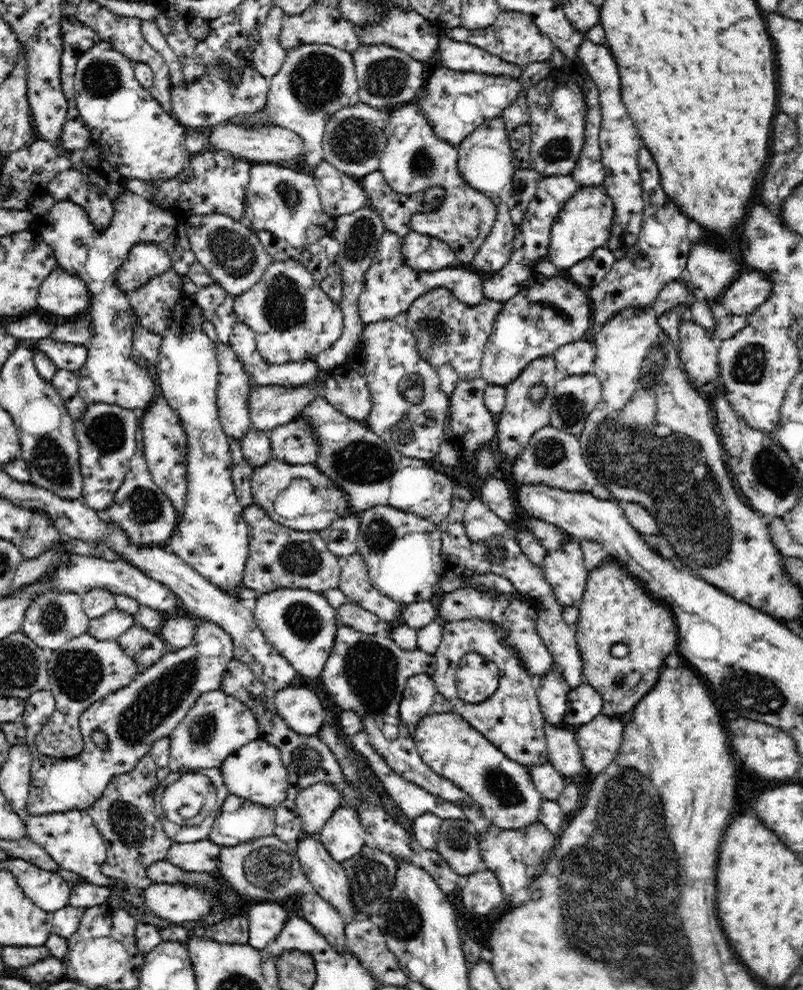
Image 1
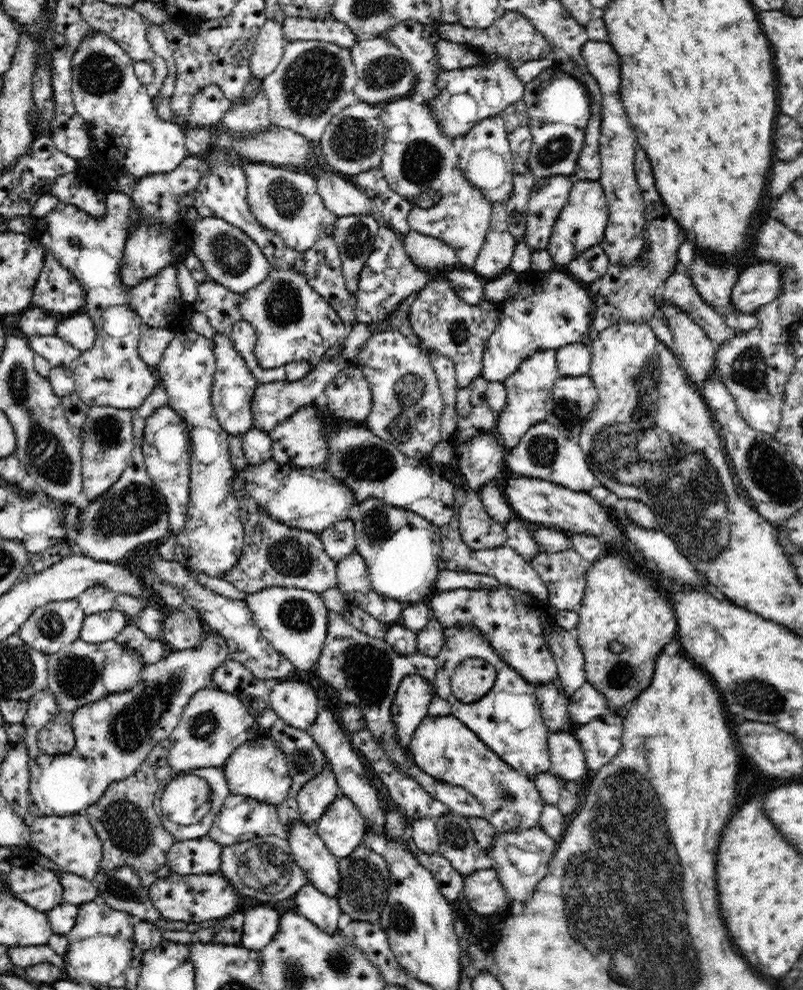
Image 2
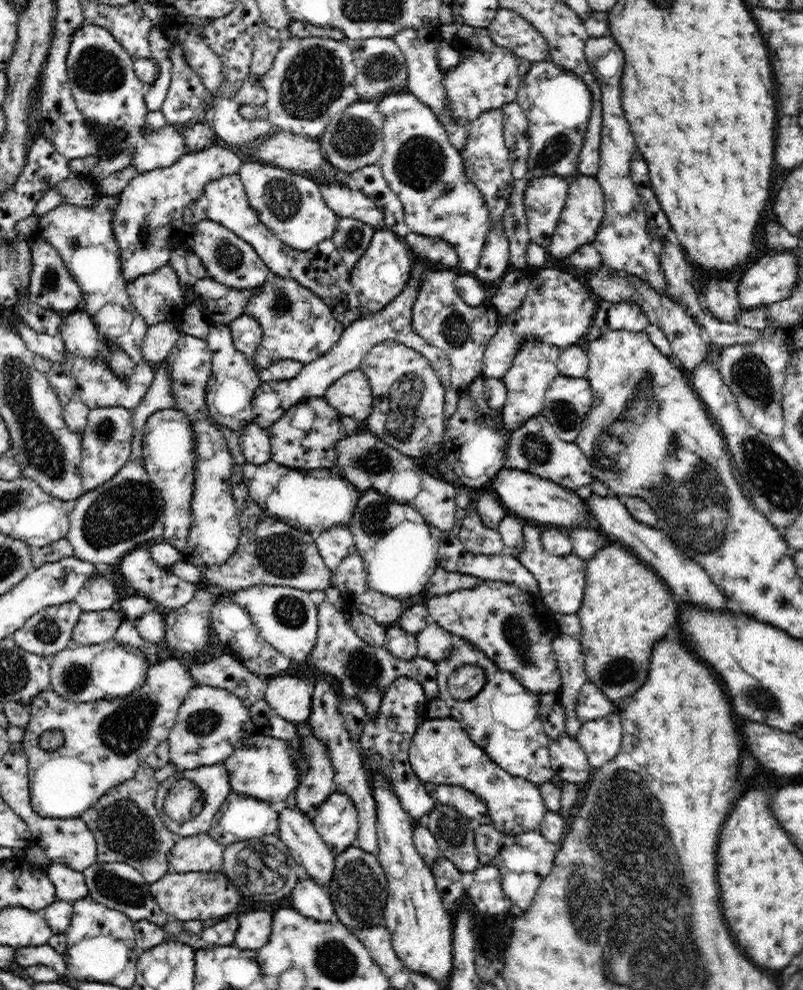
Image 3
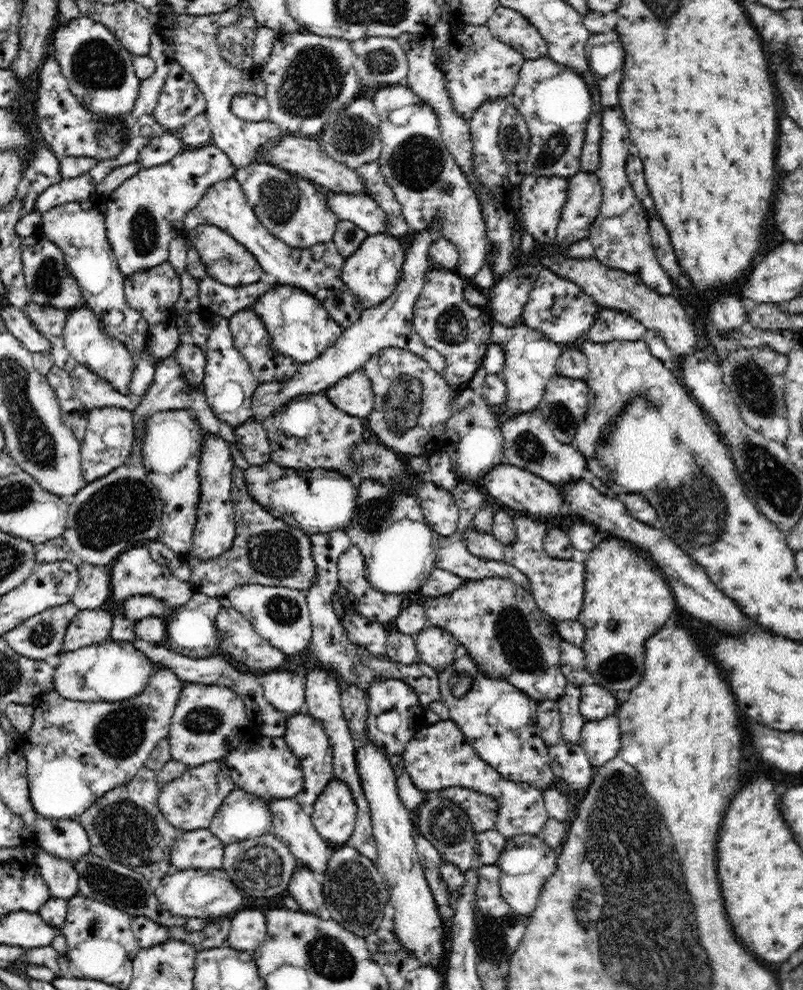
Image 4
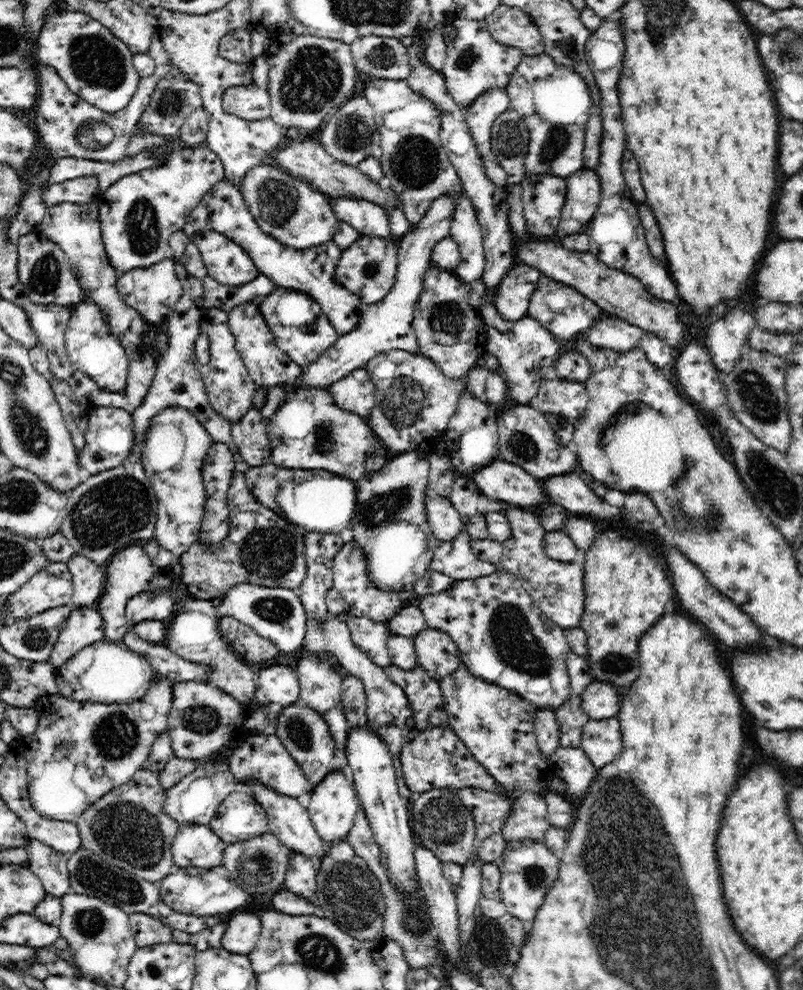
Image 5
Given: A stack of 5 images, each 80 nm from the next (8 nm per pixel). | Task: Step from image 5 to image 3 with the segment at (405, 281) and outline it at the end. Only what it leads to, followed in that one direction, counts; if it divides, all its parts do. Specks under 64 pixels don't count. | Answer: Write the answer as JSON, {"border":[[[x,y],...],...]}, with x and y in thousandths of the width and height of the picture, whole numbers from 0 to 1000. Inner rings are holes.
{"border":[[[516,259],[509,284],[506,286],[504,291],[499,293],[499,296],[494,297],[478,312],[453,318],[448,322],[442,323],[436,329],[430,330],[415,352],[399,362],[381,367],[371,380],[366,380],[361,384],[325,387],[316,397],[314,407],[315,426],[334,434],[361,410],[370,409],[386,401],[402,401],[408,391],[413,390],[416,386],[437,375],[448,373],[448,366],[458,358],[461,352],[468,349],[471,345],[478,345],[478,343],[499,345],[533,363],[540,377],[547,381],[550,389],[553,389],[554,396],[559,398],[554,401],[553,412],[553,421],[555,421],[555,426],[558,426],[559,420],[568,414],[570,404],[569,397],[565,397],[560,388],[560,378],[563,378],[562,366],[553,356],[542,349],[534,348],[528,341],[518,337],[512,328],[513,309],[516,309],[516,304],[521,299],[522,288],[529,276],[531,269],[528,269],[528,264]]]}

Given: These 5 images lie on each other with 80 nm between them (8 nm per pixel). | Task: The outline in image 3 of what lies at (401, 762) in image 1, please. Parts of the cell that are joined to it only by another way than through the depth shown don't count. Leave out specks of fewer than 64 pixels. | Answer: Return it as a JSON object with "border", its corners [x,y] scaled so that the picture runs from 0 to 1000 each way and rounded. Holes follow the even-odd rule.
{"border":[[[395,598],[395,602],[402,605],[396,609],[396,644],[389,657],[387,667],[399,679],[421,689],[427,703],[443,704],[451,708],[461,727],[471,723],[476,711],[474,703],[494,685],[508,684],[519,687],[533,707],[545,704],[543,669],[521,663],[513,667],[501,667],[491,664],[479,653],[463,653],[453,648],[441,639],[426,618],[421,618],[410,609],[403,598]],[[537,790],[527,792],[533,802],[545,811],[565,815],[575,824],[582,824],[595,832],[610,832],[608,813],[595,803],[573,794],[543,793]]]}

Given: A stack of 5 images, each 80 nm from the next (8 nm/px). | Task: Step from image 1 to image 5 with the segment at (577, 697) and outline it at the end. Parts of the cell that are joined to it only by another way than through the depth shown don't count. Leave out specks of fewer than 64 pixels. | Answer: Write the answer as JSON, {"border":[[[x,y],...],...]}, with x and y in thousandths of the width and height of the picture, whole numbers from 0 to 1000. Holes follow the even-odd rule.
{"border":[[[750,689],[735,690],[725,699],[725,714],[737,727],[750,727],[767,723],[773,714],[767,695]]]}

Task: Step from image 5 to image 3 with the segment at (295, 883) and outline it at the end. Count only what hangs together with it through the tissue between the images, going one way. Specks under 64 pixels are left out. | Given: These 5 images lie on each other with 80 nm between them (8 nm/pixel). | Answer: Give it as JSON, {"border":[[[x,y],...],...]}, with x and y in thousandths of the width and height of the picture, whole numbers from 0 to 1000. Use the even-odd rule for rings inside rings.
{"border":[[[386,886],[372,887],[360,905],[366,911],[366,918],[384,927],[399,931],[418,927],[410,902]]]}

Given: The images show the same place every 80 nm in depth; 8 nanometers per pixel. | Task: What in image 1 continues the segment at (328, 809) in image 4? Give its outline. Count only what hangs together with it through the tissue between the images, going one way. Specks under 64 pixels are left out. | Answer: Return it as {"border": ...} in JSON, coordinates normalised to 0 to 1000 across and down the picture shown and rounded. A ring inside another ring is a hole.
{"border":[[[430,810],[416,817],[397,841],[399,852],[421,871],[446,864],[456,853],[456,837],[451,835],[443,817]]]}

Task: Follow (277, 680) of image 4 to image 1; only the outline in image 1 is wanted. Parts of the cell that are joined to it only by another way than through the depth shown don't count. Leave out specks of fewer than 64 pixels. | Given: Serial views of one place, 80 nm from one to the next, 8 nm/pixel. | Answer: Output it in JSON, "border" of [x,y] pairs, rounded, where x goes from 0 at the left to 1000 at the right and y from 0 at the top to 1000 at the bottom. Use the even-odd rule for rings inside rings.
{"border":[[[357,693],[342,698],[346,722],[367,740],[392,745],[403,729],[399,705],[386,695]]]}

